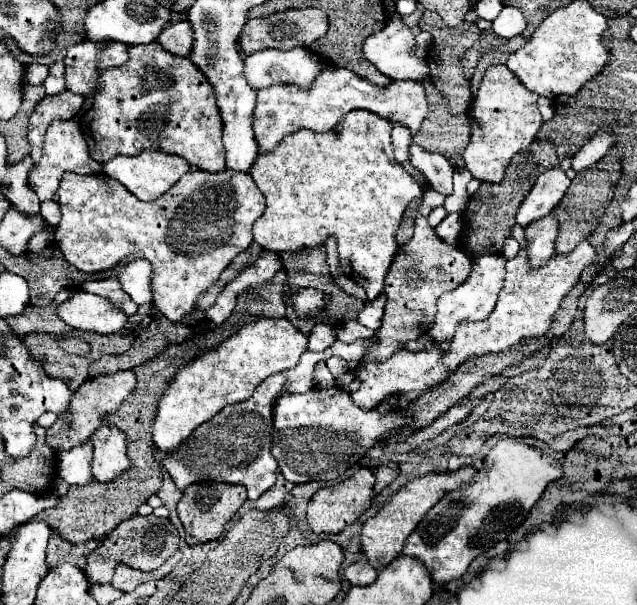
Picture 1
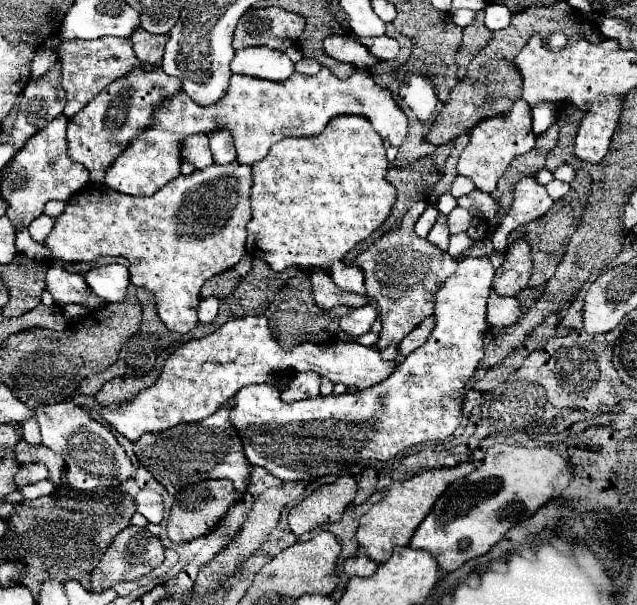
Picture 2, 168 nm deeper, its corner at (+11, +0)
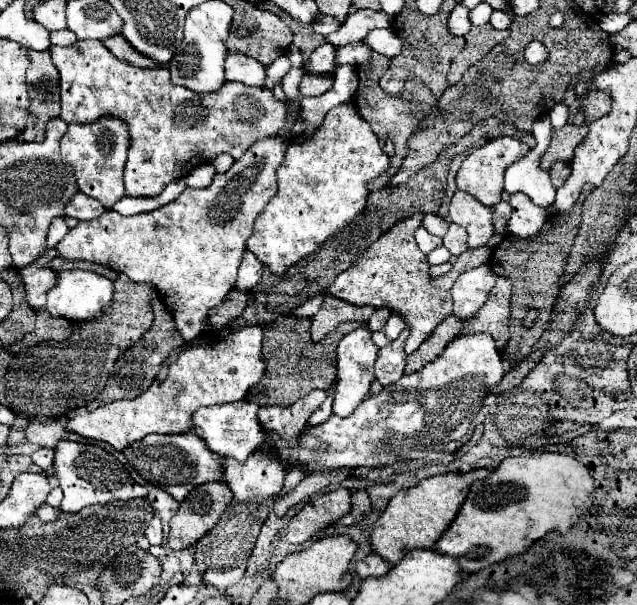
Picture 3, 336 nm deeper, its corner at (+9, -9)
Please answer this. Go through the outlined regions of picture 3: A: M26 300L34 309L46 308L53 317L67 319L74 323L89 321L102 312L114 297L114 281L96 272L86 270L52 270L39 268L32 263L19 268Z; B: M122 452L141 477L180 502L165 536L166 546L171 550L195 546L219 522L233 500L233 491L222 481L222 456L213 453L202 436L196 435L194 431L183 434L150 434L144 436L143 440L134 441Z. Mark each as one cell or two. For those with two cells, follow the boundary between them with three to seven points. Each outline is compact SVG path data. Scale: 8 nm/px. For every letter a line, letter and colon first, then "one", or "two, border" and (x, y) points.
A: two, border (56, 271), (54, 285), (46, 293), (46, 307)
B: two, border (221, 481), (209, 481), (197, 485), (180, 503)

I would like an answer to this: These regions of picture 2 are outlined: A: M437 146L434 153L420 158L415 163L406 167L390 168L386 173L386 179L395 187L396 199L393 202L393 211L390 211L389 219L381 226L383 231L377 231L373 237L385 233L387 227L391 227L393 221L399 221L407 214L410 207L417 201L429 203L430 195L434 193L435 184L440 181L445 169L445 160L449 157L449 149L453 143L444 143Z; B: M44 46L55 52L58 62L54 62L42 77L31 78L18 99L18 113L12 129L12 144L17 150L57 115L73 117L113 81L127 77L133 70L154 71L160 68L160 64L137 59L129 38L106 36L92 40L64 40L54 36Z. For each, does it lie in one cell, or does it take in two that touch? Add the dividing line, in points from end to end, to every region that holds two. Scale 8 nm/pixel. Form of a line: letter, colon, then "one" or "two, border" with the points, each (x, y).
A: one
B: two, border (59, 61), (60, 84), (65, 93), (63, 113)

